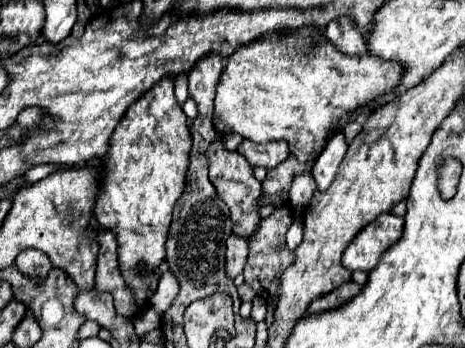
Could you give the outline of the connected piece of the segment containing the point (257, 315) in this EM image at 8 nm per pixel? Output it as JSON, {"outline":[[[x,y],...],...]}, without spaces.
{"outline":[[[255,296],[253,298],[253,308],[251,308],[251,318],[255,322],[261,322],[265,320],[265,314],[267,314],[267,306],[265,306],[265,300],[261,296]]]}

